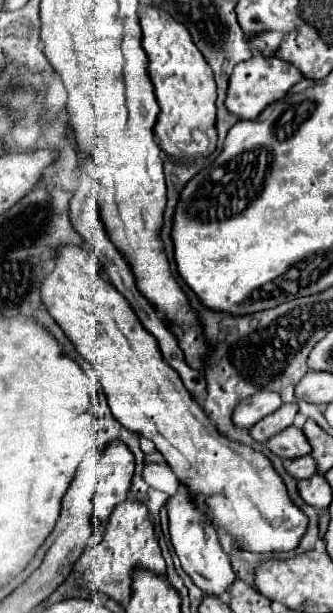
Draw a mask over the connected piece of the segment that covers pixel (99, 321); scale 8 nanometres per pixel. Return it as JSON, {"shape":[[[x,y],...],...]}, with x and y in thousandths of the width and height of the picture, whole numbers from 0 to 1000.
{"shape":[[[183,403],[183,409],[171,409],[171,423],[159,423],[159,442],[141,445],[135,462],[123,462],[123,488],[147,514],[213,553],[231,576],[249,579],[285,599],[285,605],[297,605],[339,680],[381,700],[423,706],[465,723],[471,736],[495,746],[520,772],[568,794],[568,801],[580,801],[580,808],[616,814],[628,840],[652,856],[688,866],[712,889],[760,902],[844,902],[886,896],[922,866],[922,843],[874,821],[856,791],[814,762],[808,749],[742,726],[676,716],[646,697],[628,693],[616,670],[568,644],[568,638],[556,638],[532,605],[520,605],[483,586],[471,553],[435,540],[387,494],[318,457],[309,440],[297,423],[267,416],[249,403]]]}

